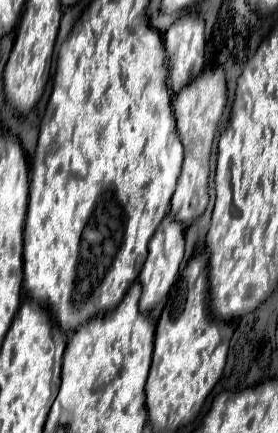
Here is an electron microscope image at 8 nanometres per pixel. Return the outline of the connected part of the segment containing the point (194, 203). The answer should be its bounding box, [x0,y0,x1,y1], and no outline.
[171,67,227,227]

